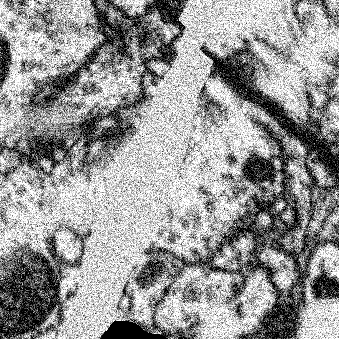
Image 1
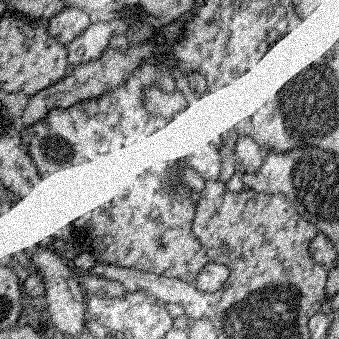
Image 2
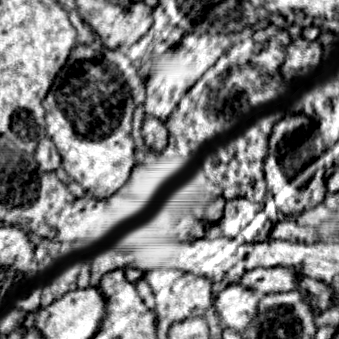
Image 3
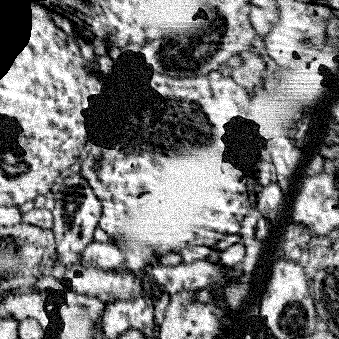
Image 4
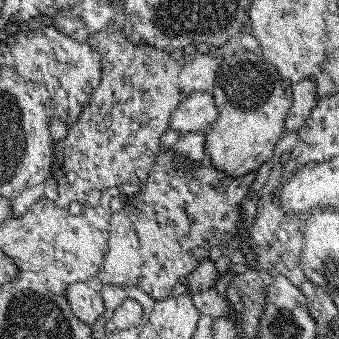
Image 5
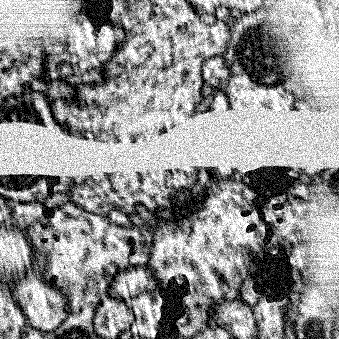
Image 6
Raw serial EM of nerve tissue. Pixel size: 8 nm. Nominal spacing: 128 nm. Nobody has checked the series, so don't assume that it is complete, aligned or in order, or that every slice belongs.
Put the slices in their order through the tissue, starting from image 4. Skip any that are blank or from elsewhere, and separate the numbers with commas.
4, 3, 6, 5, 1, 2

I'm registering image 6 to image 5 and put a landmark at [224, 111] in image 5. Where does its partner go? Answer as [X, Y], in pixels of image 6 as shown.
[244, 73]

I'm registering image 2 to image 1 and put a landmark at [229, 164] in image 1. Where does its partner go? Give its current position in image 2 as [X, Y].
[85, 154]

